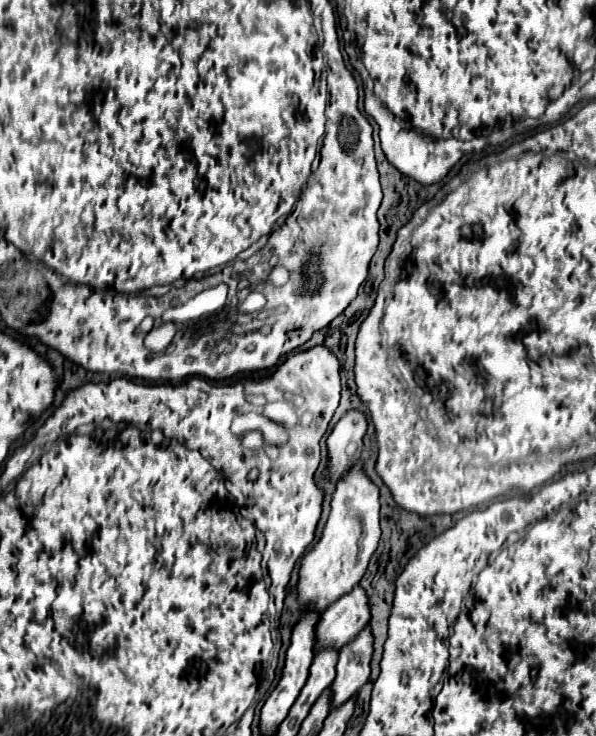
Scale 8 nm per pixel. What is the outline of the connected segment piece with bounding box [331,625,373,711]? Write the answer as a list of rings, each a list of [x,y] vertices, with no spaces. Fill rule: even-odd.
[[[369,625],[363,629],[363,635],[351,643],[351,647],[345,647],[339,653],[337,663],[337,677],[331,685],[331,711],[353,699],[363,683],[369,677],[369,661],[373,653],[373,639]]]

